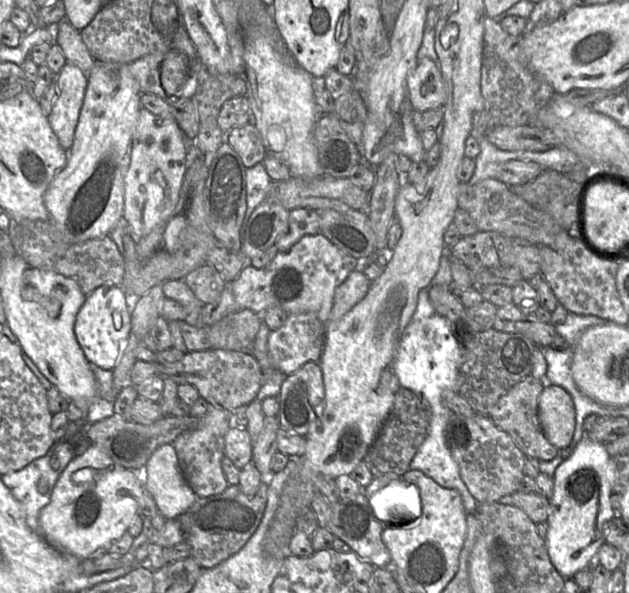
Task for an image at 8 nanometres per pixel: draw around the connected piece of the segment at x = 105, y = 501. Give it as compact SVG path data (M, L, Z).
M92 443L84 453L69 462L54 486L50 503L41 510L39 523L43 537L60 552L66 549L83 561L109 553L110 547L128 531L138 514L145 472L146 467L139 470L122 467L103 448Z

